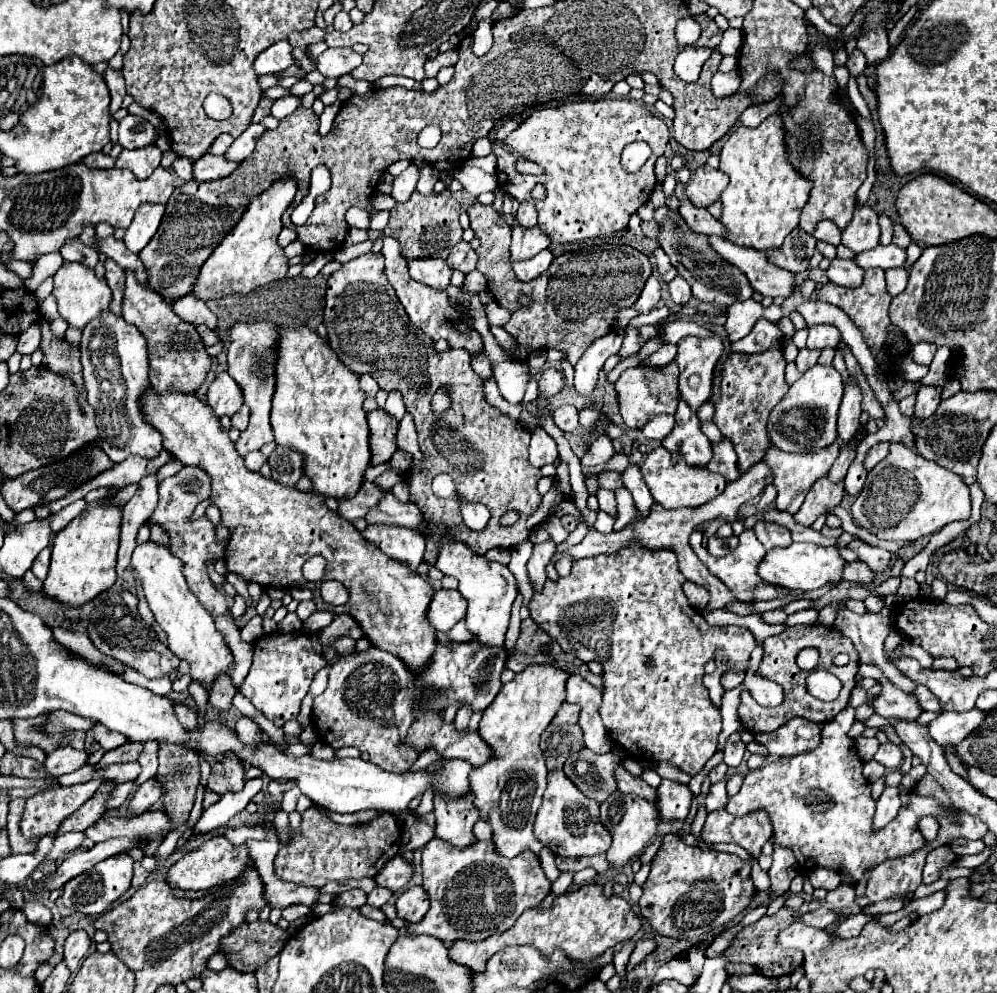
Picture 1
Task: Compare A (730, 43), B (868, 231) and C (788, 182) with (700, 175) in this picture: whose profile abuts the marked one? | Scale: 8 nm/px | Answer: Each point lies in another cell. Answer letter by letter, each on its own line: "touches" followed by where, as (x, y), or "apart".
A: apart
B: apart
C: touches (727, 183)

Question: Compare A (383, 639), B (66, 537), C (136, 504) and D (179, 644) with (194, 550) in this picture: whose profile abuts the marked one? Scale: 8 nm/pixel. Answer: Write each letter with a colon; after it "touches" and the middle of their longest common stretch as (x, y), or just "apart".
A: touches (206, 475)
B: apart
C: touches (157, 501)
D: touches (188, 584)

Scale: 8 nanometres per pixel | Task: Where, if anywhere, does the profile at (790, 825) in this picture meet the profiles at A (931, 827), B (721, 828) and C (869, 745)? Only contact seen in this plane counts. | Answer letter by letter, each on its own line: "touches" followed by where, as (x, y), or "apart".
A: touches (918, 826)
B: touches (751, 811)
C: touches (856, 752)

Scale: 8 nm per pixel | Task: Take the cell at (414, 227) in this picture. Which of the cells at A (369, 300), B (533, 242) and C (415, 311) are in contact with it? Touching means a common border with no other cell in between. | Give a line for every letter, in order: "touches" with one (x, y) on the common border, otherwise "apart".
A: apart
B: apart
C: touches (399, 244)

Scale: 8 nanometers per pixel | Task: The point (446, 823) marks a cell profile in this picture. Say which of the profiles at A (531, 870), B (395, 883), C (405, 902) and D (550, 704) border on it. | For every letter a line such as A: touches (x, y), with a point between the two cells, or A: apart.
A: touches (455, 845)
B: apart
C: apart
D: touches (475, 805)

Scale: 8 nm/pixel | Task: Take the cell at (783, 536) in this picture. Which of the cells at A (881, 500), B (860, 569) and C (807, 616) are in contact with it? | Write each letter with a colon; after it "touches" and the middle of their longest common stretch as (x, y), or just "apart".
A: apart
B: apart
C: apart

